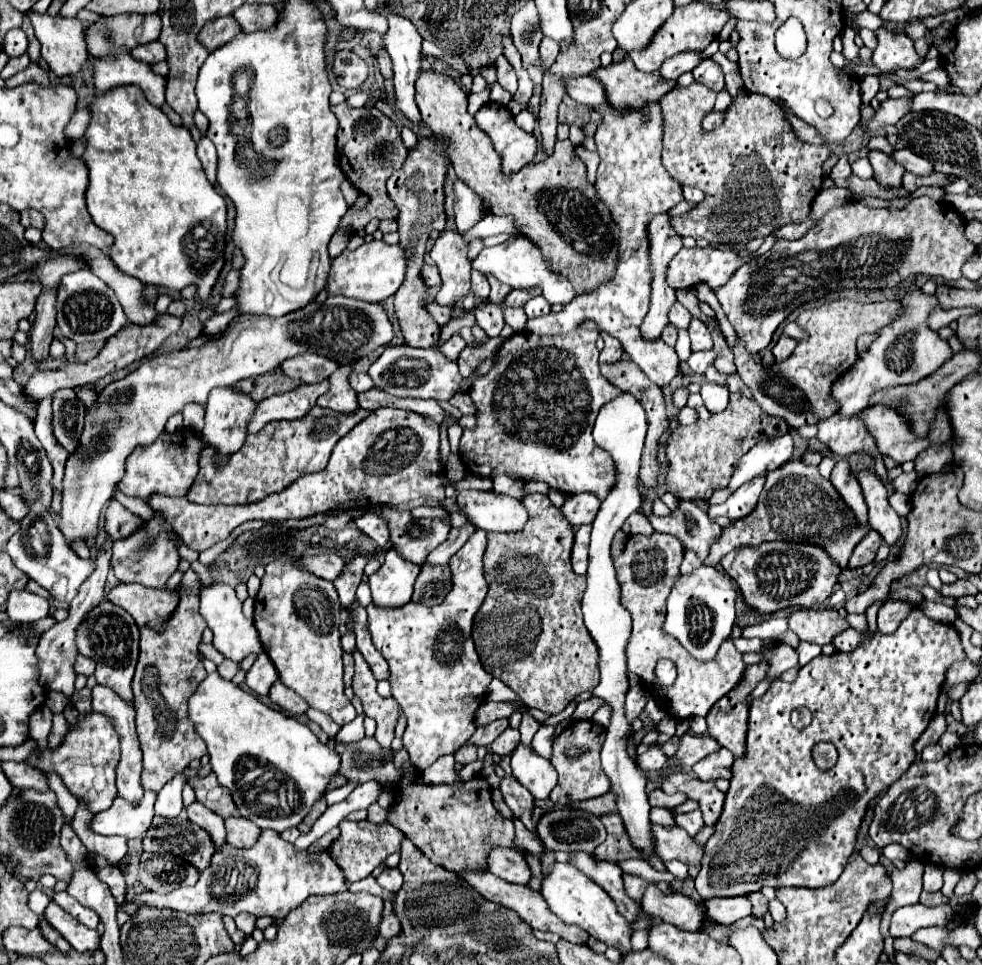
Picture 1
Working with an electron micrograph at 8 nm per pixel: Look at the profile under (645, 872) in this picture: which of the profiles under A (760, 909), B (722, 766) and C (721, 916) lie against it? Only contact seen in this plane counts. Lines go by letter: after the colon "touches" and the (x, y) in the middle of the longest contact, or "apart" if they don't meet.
A: apart
B: apart
C: apart

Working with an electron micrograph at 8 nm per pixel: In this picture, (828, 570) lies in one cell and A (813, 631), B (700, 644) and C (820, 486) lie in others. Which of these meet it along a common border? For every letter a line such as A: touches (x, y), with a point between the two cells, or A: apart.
A: touches (811, 609)
B: touches (731, 578)
C: touches (785, 541)

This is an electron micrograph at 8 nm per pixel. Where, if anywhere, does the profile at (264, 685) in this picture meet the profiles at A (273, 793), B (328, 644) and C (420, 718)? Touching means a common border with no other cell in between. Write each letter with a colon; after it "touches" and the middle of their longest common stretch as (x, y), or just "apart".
A: touches (249, 690)
B: touches (272, 664)
C: apart

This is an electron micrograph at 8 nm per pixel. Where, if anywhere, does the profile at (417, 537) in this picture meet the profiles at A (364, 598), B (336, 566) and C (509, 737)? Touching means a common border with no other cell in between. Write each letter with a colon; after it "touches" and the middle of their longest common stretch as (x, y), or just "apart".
A: apart
B: apart
C: apart

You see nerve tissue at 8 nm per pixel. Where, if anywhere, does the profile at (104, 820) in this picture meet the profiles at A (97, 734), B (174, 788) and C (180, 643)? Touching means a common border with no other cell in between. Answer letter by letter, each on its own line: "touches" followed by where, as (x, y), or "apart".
A: touches (109, 806)
B: touches (154, 804)
C: touches (151, 790)

